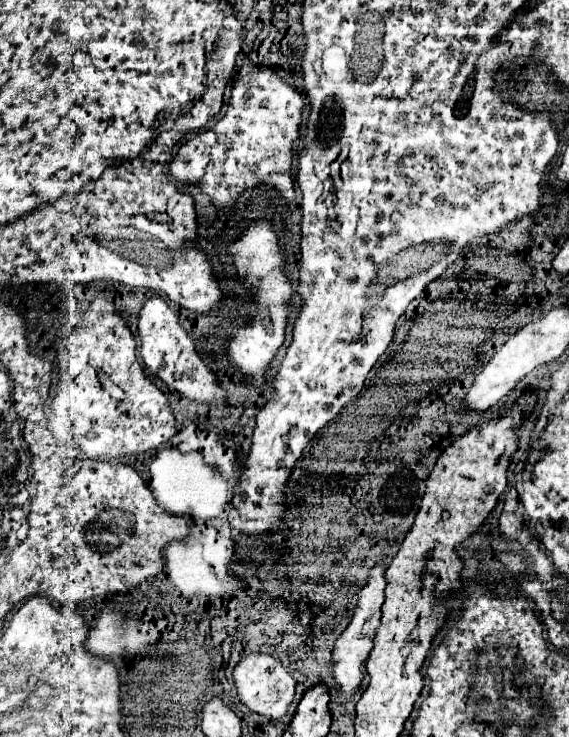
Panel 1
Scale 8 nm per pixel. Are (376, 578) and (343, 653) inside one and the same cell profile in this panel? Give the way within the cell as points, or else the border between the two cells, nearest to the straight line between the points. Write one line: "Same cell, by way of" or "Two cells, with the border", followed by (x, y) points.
Same cell, by way of (363, 614)

